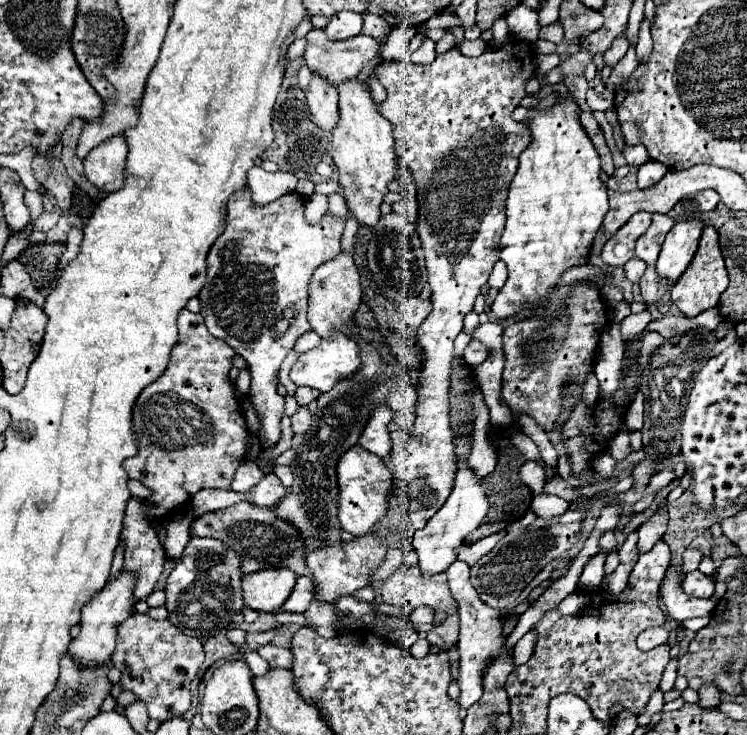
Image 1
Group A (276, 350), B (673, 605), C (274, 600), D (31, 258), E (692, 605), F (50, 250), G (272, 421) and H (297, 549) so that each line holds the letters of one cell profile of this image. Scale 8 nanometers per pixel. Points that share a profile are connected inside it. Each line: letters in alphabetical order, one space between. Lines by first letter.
A G
B E
C
D F
H

